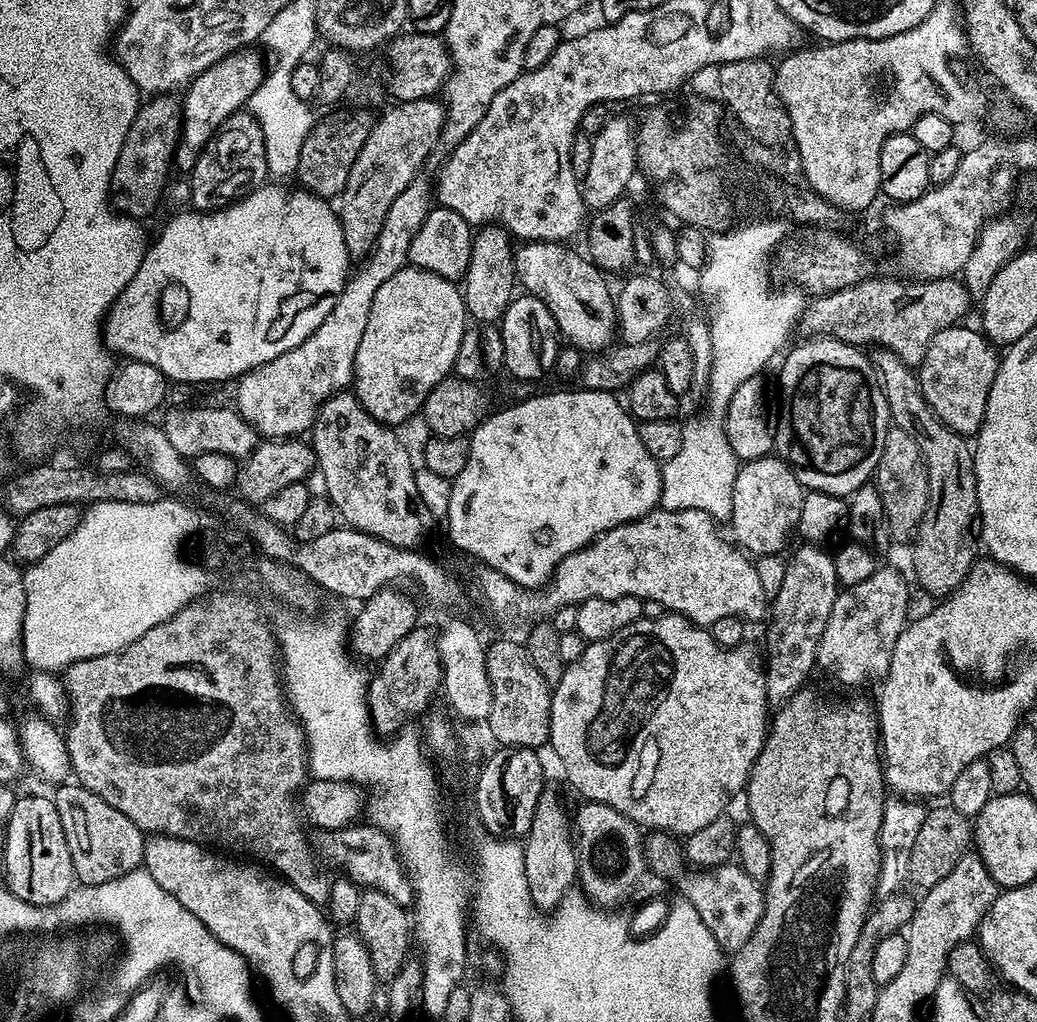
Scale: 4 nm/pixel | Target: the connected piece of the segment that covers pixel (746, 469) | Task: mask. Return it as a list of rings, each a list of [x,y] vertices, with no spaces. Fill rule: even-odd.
[[[769,454],[757,460],[743,461],[737,467],[734,482],[731,539],[745,553],[756,558],[783,553],[788,535],[795,533],[800,523],[805,491],[804,485],[792,473],[788,461],[779,455]]]

